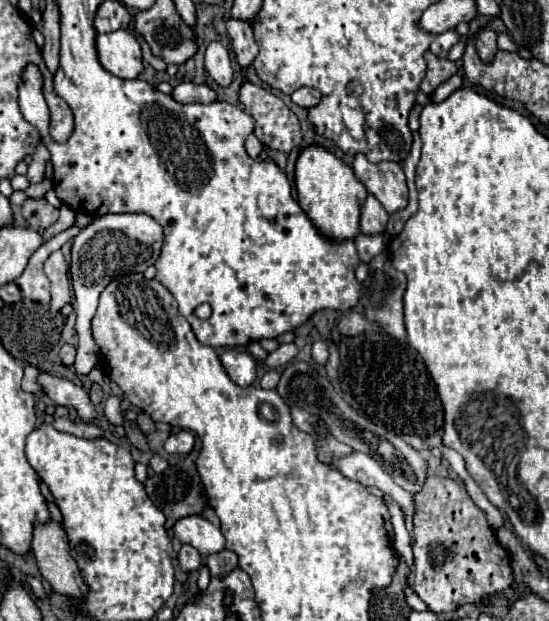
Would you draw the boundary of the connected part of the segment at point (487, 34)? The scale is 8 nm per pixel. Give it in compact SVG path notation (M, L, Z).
M484 29L484 31L476 37L474 47L476 47L480 59L482 59L484 63L490 63L490 61L494 59L496 51L498 51L498 47L496 47L496 33L490 31L490 29Z

